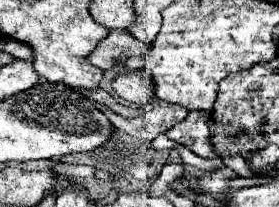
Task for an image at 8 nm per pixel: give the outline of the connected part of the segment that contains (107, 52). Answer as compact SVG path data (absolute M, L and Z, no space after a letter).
M127 31L109 33L109 35L101 41L101 45L97 45L97 47L93 49L93 53L87 57L87 59L89 59L87 63L91 63L91 65L95 65L95 67L99 67L99 69L105 71L105 69L111 67L111 63L113 63L117 57L121 57L121 55L125 55L125 57L145 55L149 49L151 49L151 44L143 45L141 41L133 39Z

